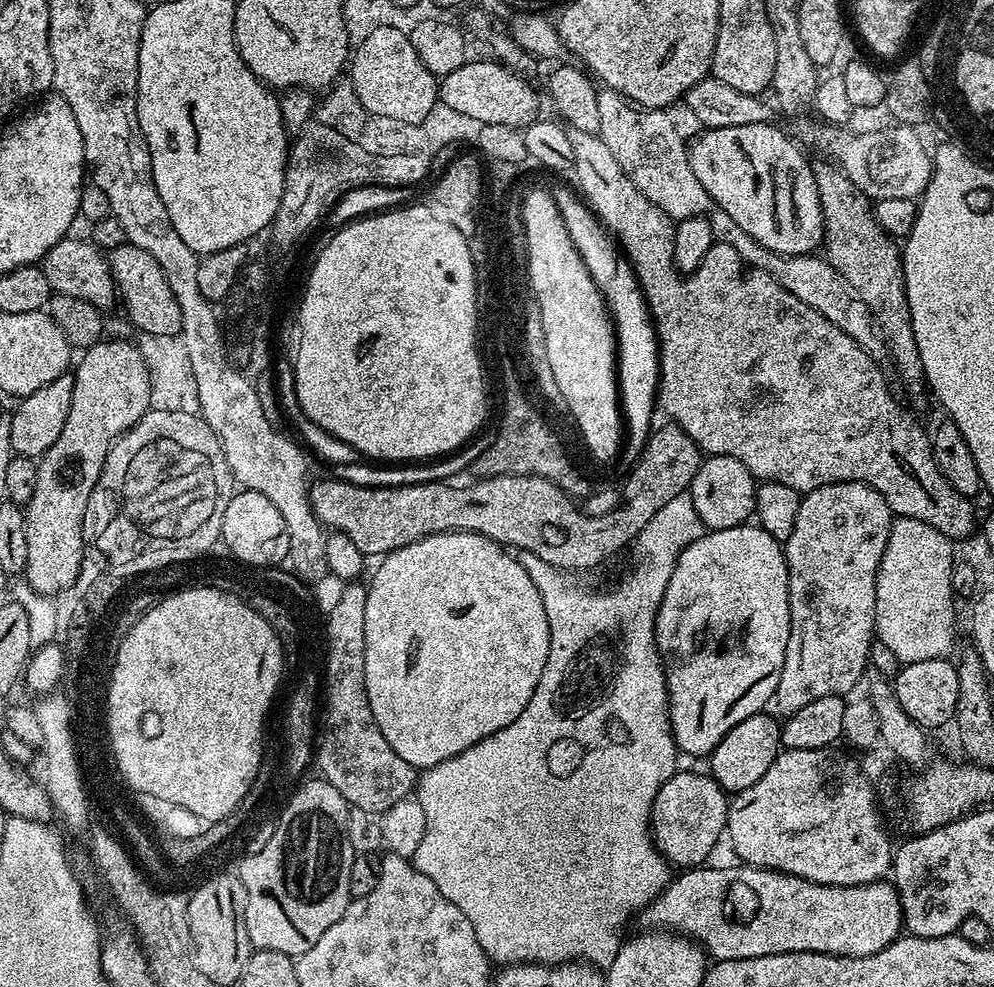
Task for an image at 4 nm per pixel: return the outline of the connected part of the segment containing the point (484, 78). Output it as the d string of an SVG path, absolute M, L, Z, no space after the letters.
M469 59L468 63L458 66L454 74L446 74L438 84L438 100L452 112L457 112L465 121L471 116L481 124L497 124L521 130L528 127L541 115L540 100L536 92L523 80L519 71L513 70L495 59Z

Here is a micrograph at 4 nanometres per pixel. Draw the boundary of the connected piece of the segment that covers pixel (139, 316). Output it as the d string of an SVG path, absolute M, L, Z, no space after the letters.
M127 242L111 249L106 257L119 292L119 299L128 311L133 326L137 328L136 332L146 335L179 336L180 307L170 290L170 282L166 282L158 262L154 262L154 258L146 254L146 250L138 250L138 246Z

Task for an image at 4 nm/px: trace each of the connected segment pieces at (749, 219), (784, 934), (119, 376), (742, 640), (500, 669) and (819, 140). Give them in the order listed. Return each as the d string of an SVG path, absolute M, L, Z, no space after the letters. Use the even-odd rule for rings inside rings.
M775 123L751 124L750 126L726 126L725 128L709 128L701 131L701 136L690 144L688 149L689 164L694 170L695 177L702 182L706 193L717 203L718 207L726 210L730 217L738 222L742 230L746 231L750 238L757 240L769 252L777 252L780 255L806 255L817 251L824 243L824 219L822 218L822 202L818 202L818 182L814 182L812 164L804 157L804 152L783 132L776 128Z
M697 866L691 870L681 871L680 876L673 875L669 879L664 893L654 903L644 909L643 919L649 920L651 927L656 930L668 929L677 934L683 934L696 941L713 961L741 960L742 958L762 958L766 954L786 954L787 952L821 952L831 956L865 956L878 954L890 942L894 942L901 935L904 928L904 915L900 909L900 895L896 892L895 884L887 879L876 880L873 884L859 884L858 886L830 886L803 880L797 876L788 876L785 872L774 872L771 868L753 868L751 866L736 866L740 868L708 868Z
M105 338L83 349L81 356L72 376L74 398L66 426L62 426L54 446L39 457L34 498L23 509L26 564L22 576L29 588L51 598L55 592L66 591L80 576L92 491L114 442L131 430L151 406L146 359L132 340Z
M755 523L739 524L730 530L708 530L699 536L690 546L680 552L678 562L674 566L674 574L670 574L670 582L666 582L666 594L662 594L662 602L656 611L656 649L664 663L664 677L668 687L668 721L672 727L672 737L677 749L688 756L707 757L722 738L738 722L746 722L755 712L763 712L775 697L778 678L782 678L782 662L786 662L786 642L790 642L790 598L788 597L788 567L781 541L770 538L766 530Z
M435 532L385 555L372 576L372 584L367 585L364 655L366 698L370 702L370 714L374 714L378 730L382 730L382 738L386 738L394 754L398 754L398 758L402 758L402 762L412 768L423 770L438 766L438 762L460 756L462 750L470 750L470 746L482 742L482 738L490 738L490 734L498 734L498 730L510 726L510 722L514 722L514 718L526 710L526 702L530 702L538 686L538 678L542 678L542 670L550 654L550 626L546 618L546 606L538 586L534 586L530 574L526 574L523 563L511 555L515 556L505 545L477 532Z
M822 124L813 130L812 136L817 148L838 163L868 199L874 202L889 198L917 199L923 195L932 177L933 157L930 152L928 154L915 127L899 124L891 127L858 134L839 125Z

